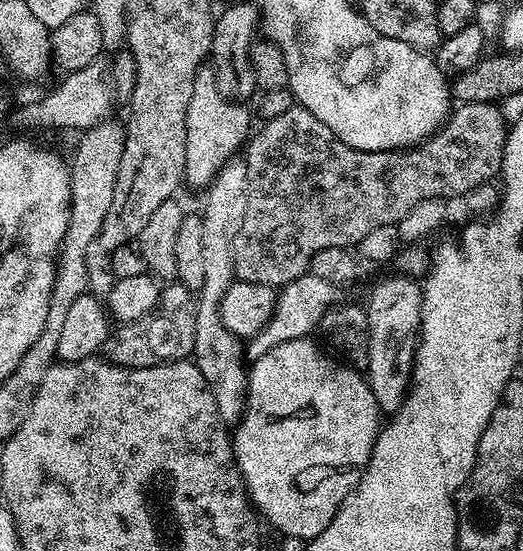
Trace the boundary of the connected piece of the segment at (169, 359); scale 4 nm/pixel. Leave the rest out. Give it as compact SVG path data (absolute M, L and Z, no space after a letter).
M171 281L160 290L157 305L145 317L132 323L119 323L103 342L102 354L118 367L145 369L162 363L175 363L194 356L197 337L196 296L184 283Z

